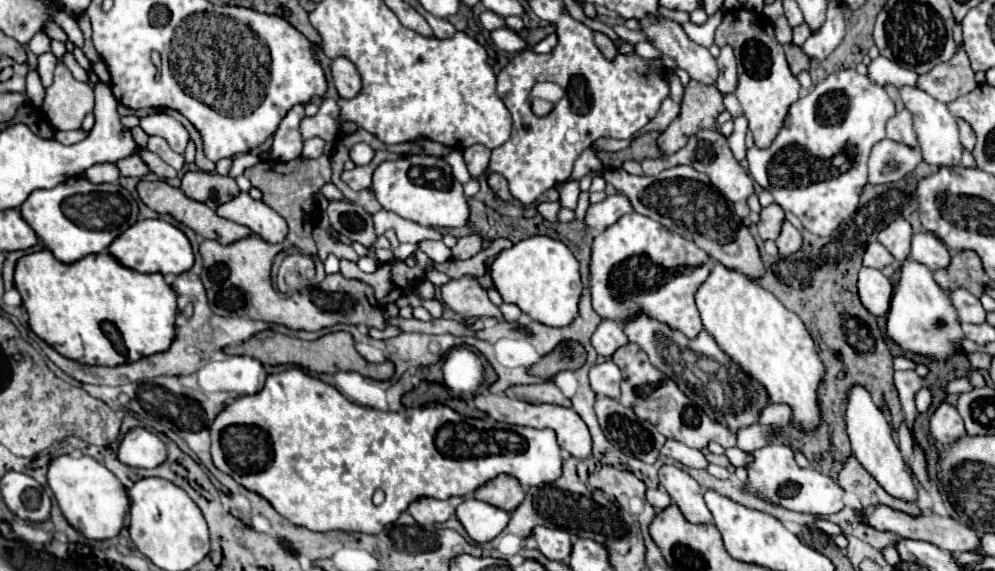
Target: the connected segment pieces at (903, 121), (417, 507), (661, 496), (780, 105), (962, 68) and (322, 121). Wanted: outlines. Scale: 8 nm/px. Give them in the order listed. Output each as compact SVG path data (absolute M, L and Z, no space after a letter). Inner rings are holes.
M903 109L893 119L889 119L887 139L903 143L907 147L917 147L917 137L915 137L915 131L913 131L913 117L907 109Z
M423 497L417 503L409 505L409 513L419 525L435 525L435 523L445 523L451 515L455 515L457 505L461 503L461 497L449 497L445 501Z
M657 487L657 489L647 489L645 493L647 501L653 505L655 511L663 511L667 505L671 505L671 499L667 495L667 491L663 487Z
M747 9L727 11L723 23L715 31L715 45L733 47L739 69L739 85L735 95L749 121L755 145L769 147L769 143L773 143L777 131L781 129L781 123L785 121L789 105L797 101L801 89L797 77L793 77L789 71L781 43L775 39L773 23L767 17L751 13Z
M957 49L947 63L933 67L917 79L917 87L941 103L949 103L961 95L967 95L977 85L979 83L975 81L975 73L963 49Z
M323 99L319 111L313 117L303 117L299 125L303 141L311 137L321 137L323 141L333 141L339 133L337 127L337 103L333 99Z

